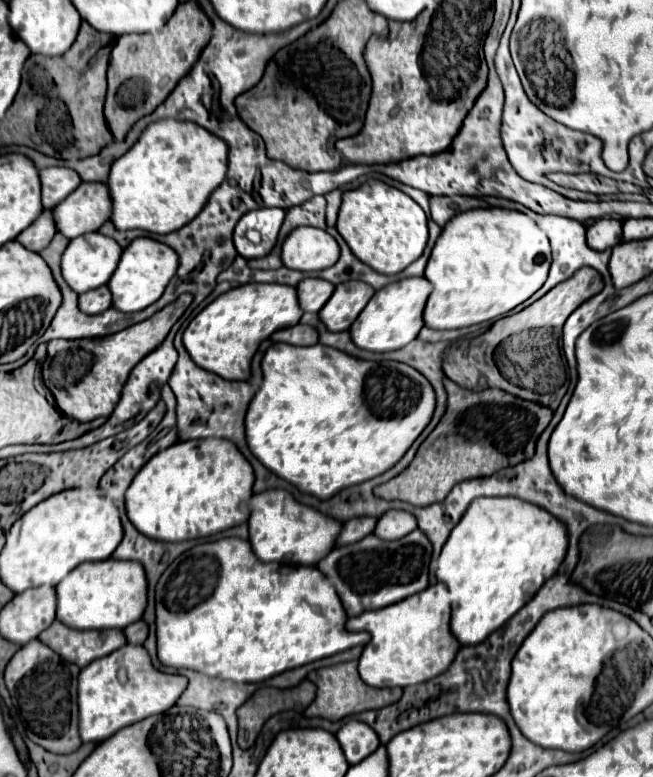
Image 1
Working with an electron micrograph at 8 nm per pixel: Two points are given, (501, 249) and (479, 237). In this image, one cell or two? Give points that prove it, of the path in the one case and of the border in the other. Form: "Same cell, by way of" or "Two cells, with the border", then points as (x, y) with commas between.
Same cell, by way of (489, 245)

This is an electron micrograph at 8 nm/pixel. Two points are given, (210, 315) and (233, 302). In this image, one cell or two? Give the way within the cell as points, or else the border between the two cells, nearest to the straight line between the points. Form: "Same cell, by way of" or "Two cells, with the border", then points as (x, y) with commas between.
Same cell, by way of (218, 306)

